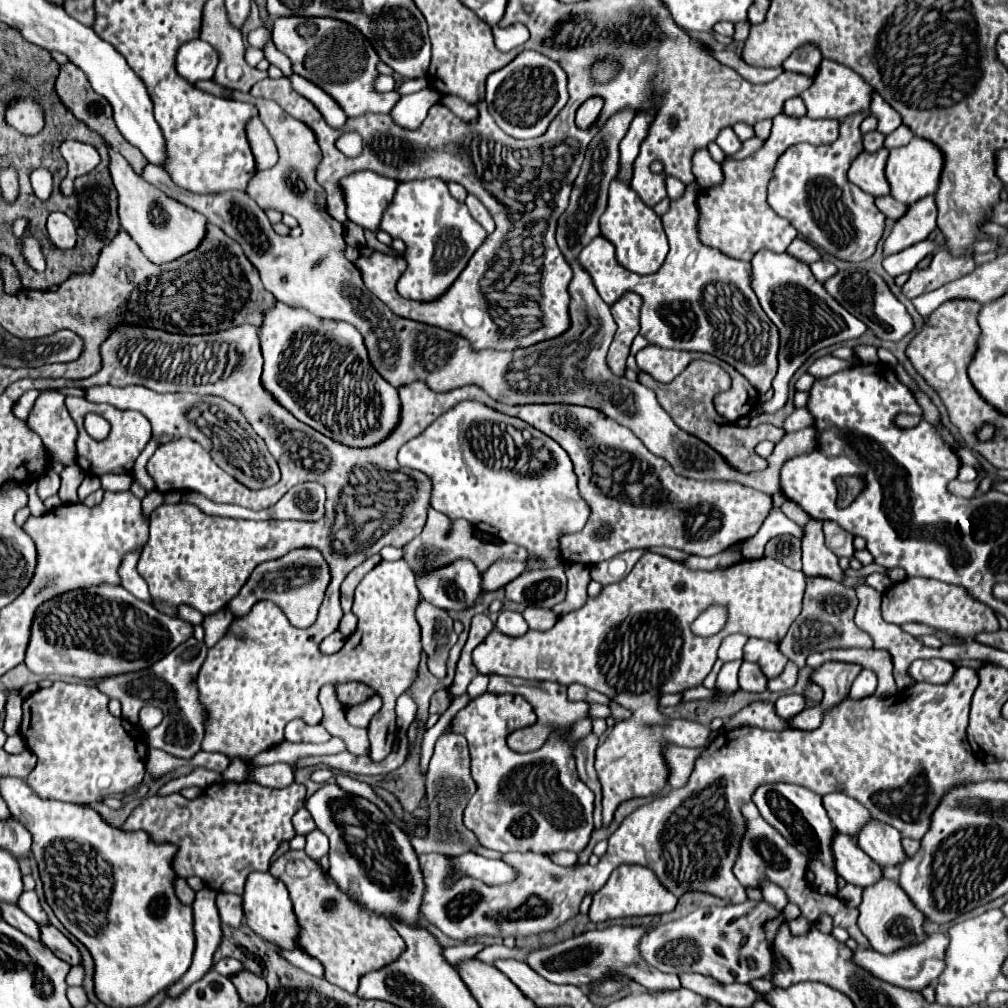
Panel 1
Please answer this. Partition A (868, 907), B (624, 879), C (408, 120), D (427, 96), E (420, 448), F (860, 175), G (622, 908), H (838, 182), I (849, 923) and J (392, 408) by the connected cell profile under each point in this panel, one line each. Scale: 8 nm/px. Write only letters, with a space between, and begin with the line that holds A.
A
B G
C D
E
F
H
I
J

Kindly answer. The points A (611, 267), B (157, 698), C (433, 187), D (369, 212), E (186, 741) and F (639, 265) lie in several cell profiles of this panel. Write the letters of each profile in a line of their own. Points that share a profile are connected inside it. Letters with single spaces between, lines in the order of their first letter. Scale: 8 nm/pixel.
A
B E
C
D
F

